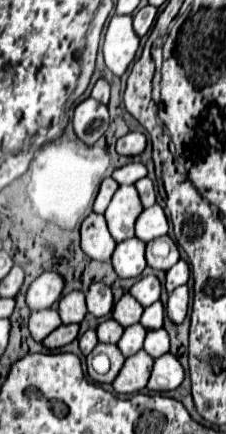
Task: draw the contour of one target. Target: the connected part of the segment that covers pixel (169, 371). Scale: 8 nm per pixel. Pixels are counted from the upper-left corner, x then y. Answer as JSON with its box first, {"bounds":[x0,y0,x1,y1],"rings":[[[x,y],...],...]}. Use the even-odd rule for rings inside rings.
{"bounds":[147,353,185,393],"rings":[[[171,353],[155,359],[153,365],[153,373],[151,379],[147,383],[147,389],[153,393],[161,393],[161,391],[171,391],[177,389],[185,379],[185,369],[179,363],[179,359]]]}

